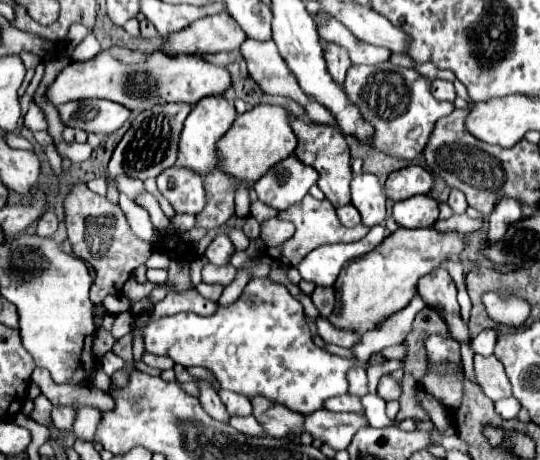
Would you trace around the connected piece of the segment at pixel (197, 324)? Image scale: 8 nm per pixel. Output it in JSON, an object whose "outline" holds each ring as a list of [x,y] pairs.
{"outline":[[[255,277],[247,283],[235,303],[227,307],[217,305],[213,315],[203,317],[191,311],[175,313],[149,323],[141,337],[147,353],[169,357],[183,367],[199,365],[213,371],[221,389],[241,393],[247,399],[261,395],[291,411],[309,415],[325,409],[323,403],[329,397],[347,393],[349,383],[345,375],[349,367],[365,367],[371,353],[405,341],[411,331],[413,317],[423,307],[425,301],[415,295],[405,309],[389,317],[379,329],[367,331],[361,337],[361,343],[353,347],[355,361],[349,361],[323,351],[313,343],[309,325],[305,323],[303,305],[291,297],[285,285]]]}

